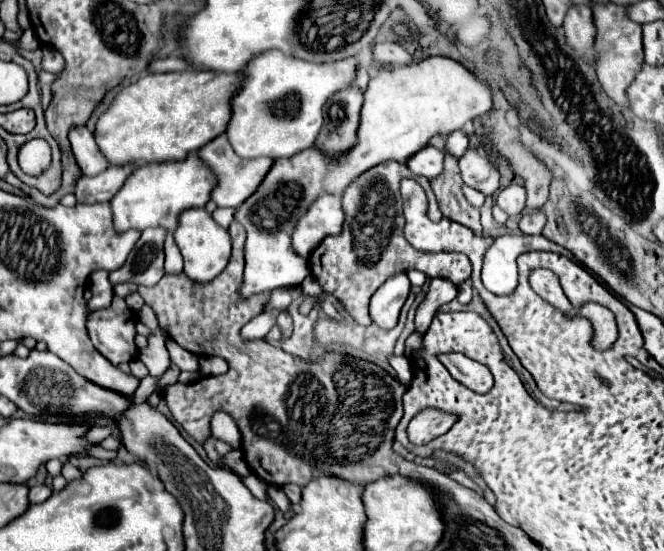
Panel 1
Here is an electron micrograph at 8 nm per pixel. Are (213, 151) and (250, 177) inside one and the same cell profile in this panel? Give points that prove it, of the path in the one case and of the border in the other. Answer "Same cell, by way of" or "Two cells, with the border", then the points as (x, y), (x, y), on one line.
Same cell, by way of (228, 170)

